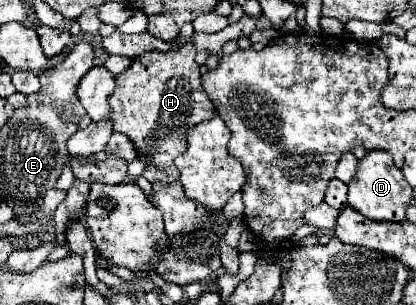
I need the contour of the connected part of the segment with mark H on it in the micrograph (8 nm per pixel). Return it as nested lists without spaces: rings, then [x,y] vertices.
[[[188,45],[188,49],[178,49],[176,53],[140,55],[124,73],[116,75],[116,89],[108,97],[114,131],[122,131],[132,137],[132,143],[140,153],[138,159],[146,163],[142,175],[150,183],[178,181],[174,159],[186,149],[188,129],[216,113],[200,85],[202,73],[194,55],[196,49],[192,49],[192,45]]]

